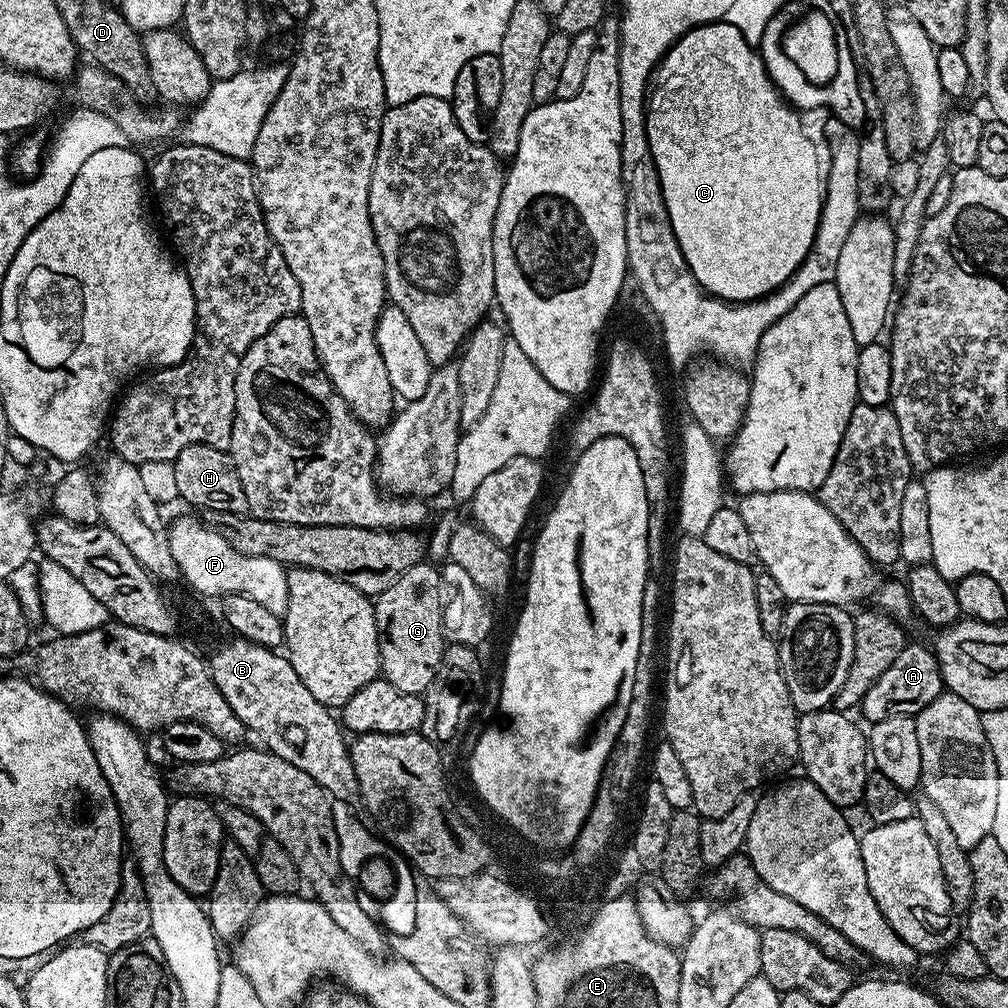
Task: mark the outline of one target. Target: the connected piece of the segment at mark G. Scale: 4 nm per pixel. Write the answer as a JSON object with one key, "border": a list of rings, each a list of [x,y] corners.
{"border":[[[420,561],[375,597],[383,679],[406,694],[424,695],[438,672],[446,641],[441,626],[441,578],[436,566]]]}

